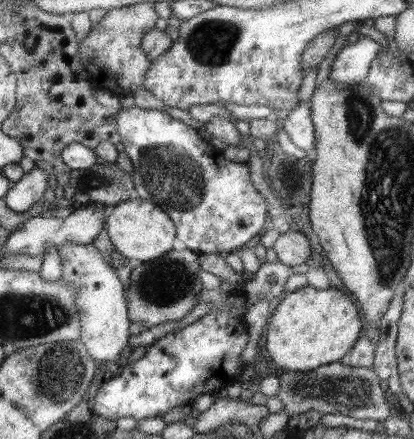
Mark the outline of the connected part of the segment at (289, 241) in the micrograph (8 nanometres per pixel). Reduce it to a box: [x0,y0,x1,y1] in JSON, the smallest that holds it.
[275,232,311,267]

